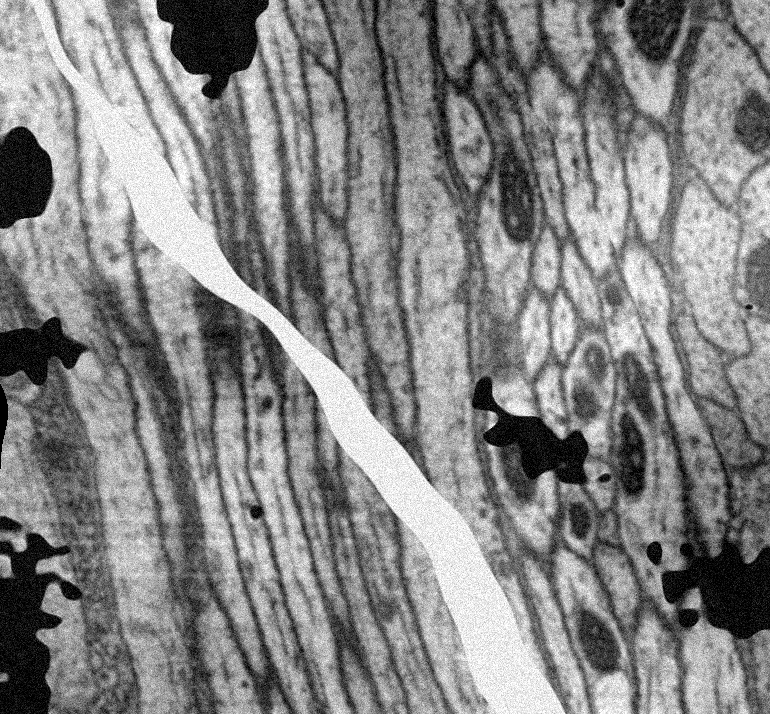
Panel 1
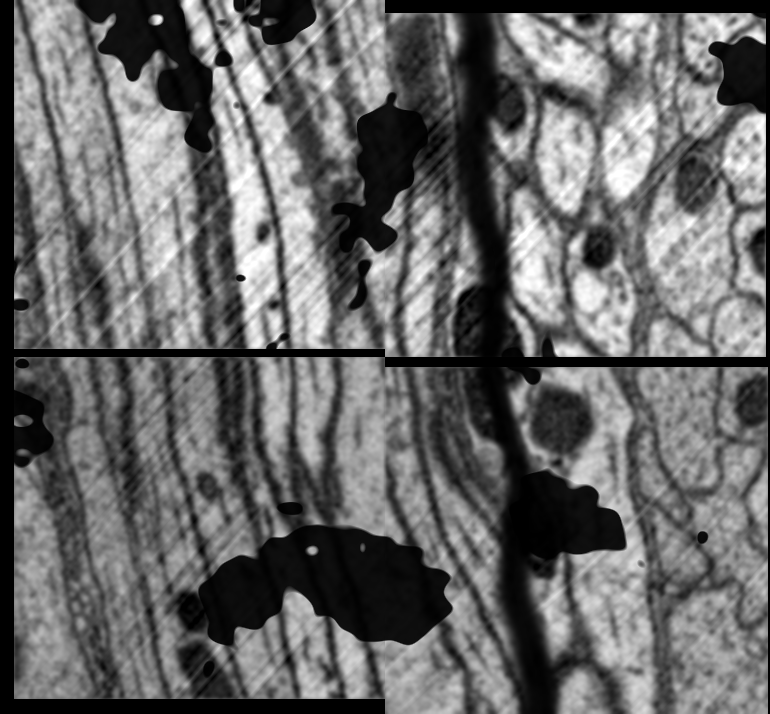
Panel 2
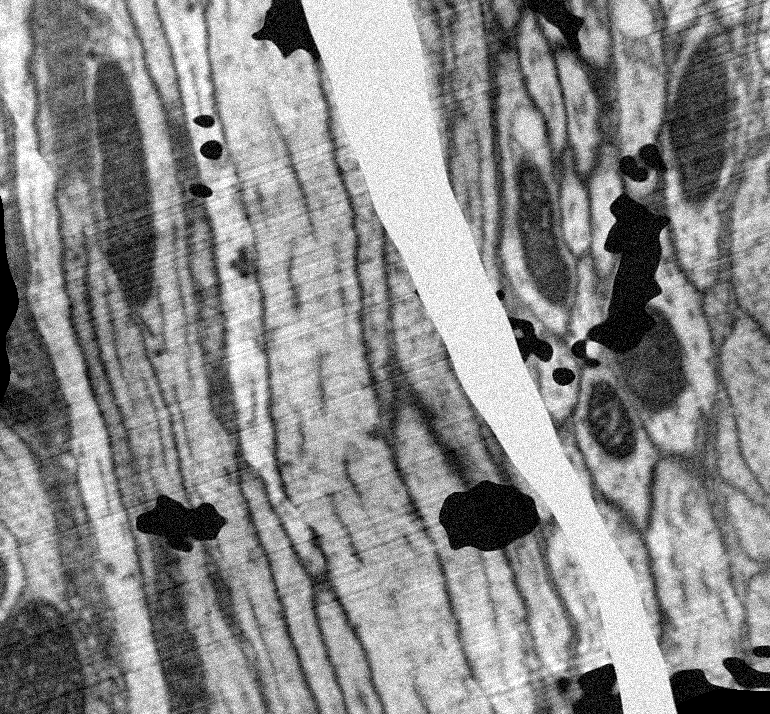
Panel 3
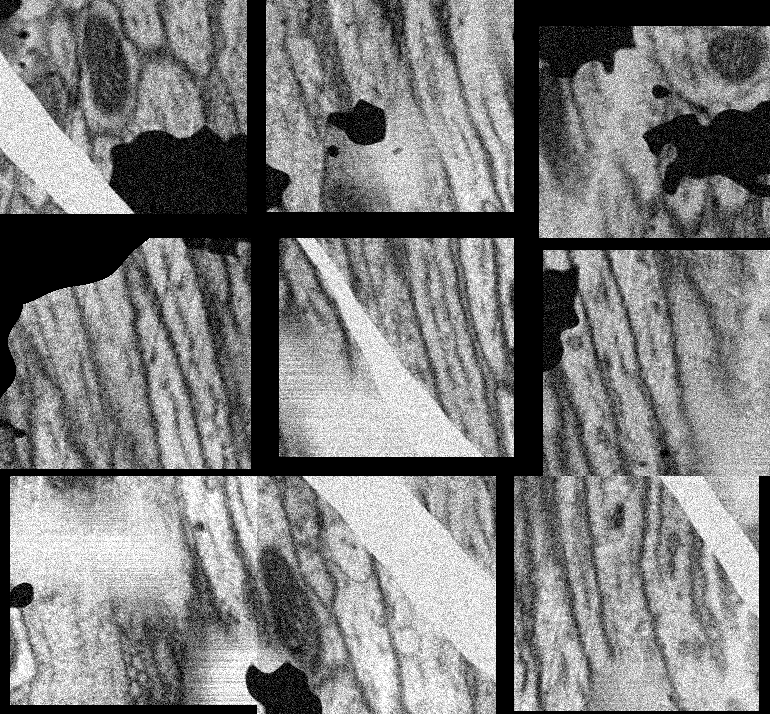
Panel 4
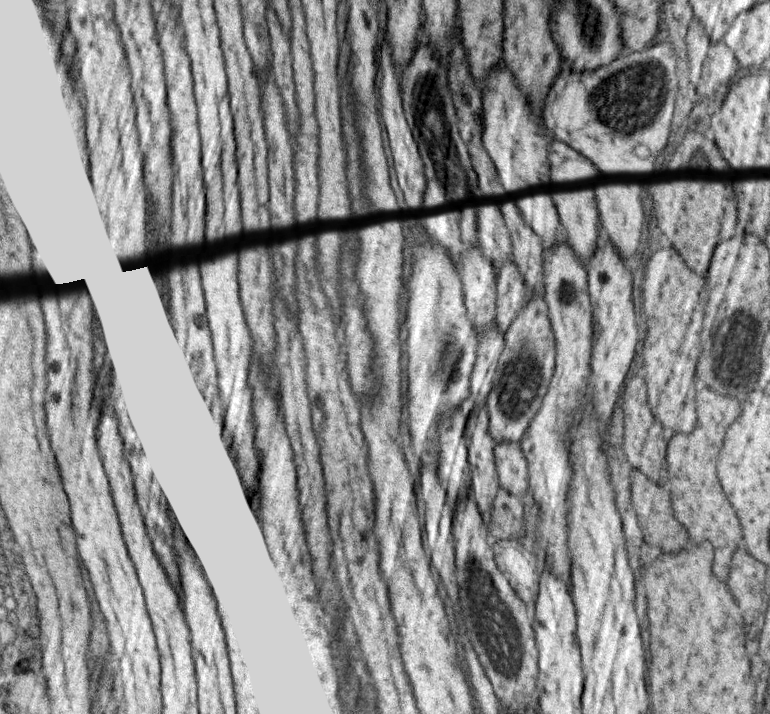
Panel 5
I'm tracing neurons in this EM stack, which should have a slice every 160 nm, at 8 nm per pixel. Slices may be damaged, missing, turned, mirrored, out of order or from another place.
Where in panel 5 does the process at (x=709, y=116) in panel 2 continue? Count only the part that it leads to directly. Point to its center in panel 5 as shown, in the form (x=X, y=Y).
(x=709, y=63)

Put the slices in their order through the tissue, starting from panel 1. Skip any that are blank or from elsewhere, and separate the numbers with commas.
1, 5, 4, 2, 3

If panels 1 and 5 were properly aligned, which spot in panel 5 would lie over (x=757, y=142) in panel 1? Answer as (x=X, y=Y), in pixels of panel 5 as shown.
(x=723, y=201)

